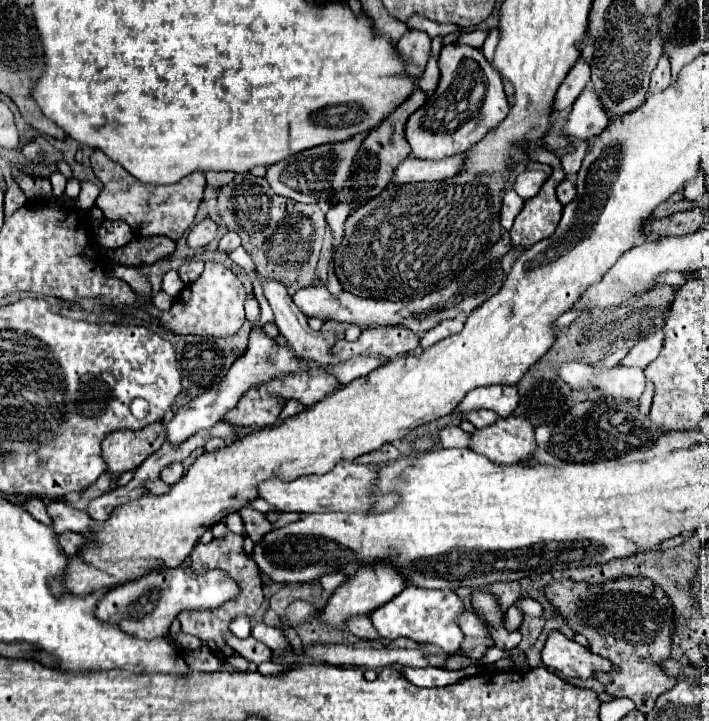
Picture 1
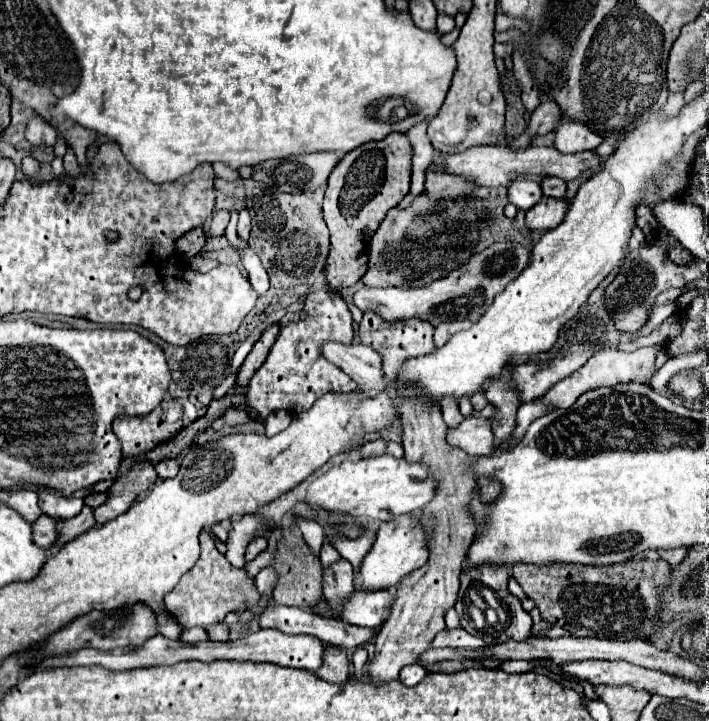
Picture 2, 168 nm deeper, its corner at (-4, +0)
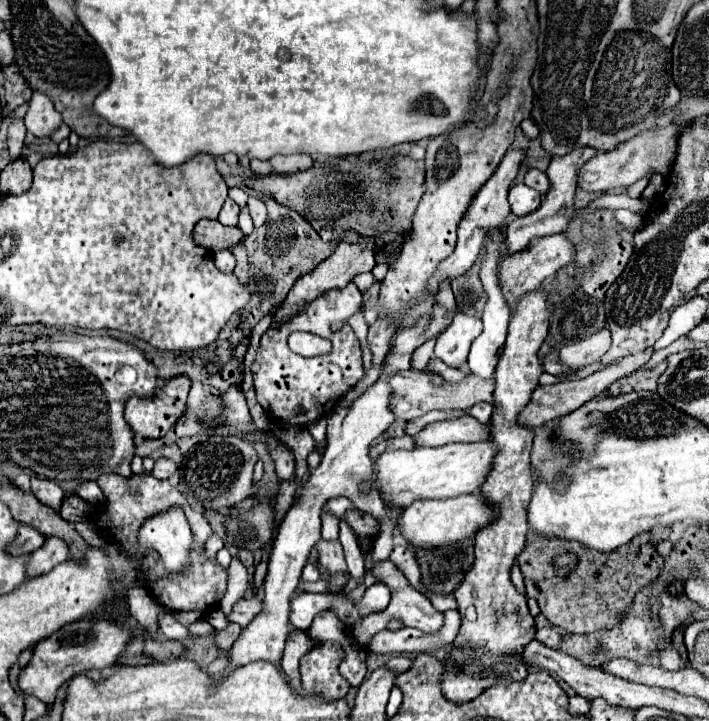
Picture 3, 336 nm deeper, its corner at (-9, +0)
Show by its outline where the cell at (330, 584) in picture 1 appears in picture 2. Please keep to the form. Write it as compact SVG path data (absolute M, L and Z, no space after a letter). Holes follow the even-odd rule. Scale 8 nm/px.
M323 542L323 548L321 548L321 554L319 554L319 558L321 558L321 564L327 568L327 566L331 566L331 564L335 564L341 556L339 556L339 552L329 544L329 542Z

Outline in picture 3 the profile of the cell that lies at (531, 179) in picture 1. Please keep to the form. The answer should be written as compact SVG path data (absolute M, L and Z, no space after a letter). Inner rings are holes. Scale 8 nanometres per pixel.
M520 182L520 184L514 184L510 188L508 200L510 200L510 208L512 208L514 216L526 216L540 206L542 196L540 196L540 192L532 190L532 188L528 188L526 184Z

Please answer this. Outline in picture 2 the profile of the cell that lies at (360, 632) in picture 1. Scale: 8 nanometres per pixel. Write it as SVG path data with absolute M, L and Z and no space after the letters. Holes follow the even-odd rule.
M339 560L329 570L323 570L323 596L329 608L339 616L345 602L353 594L355 570L347 560Z

